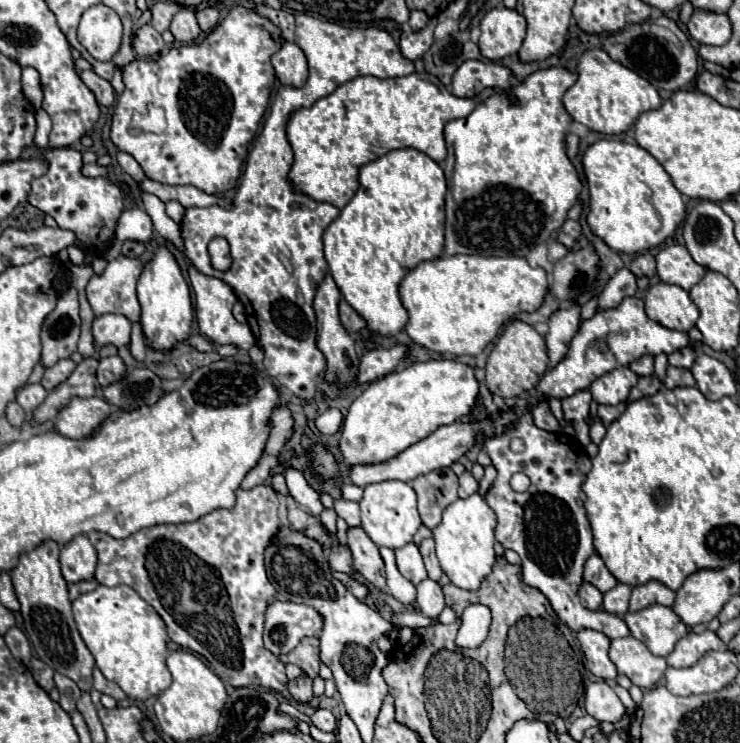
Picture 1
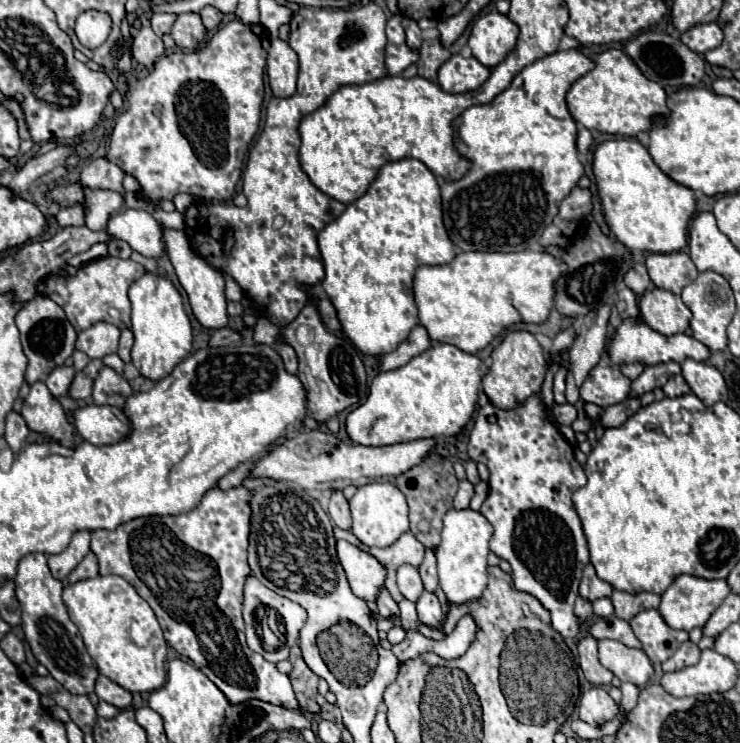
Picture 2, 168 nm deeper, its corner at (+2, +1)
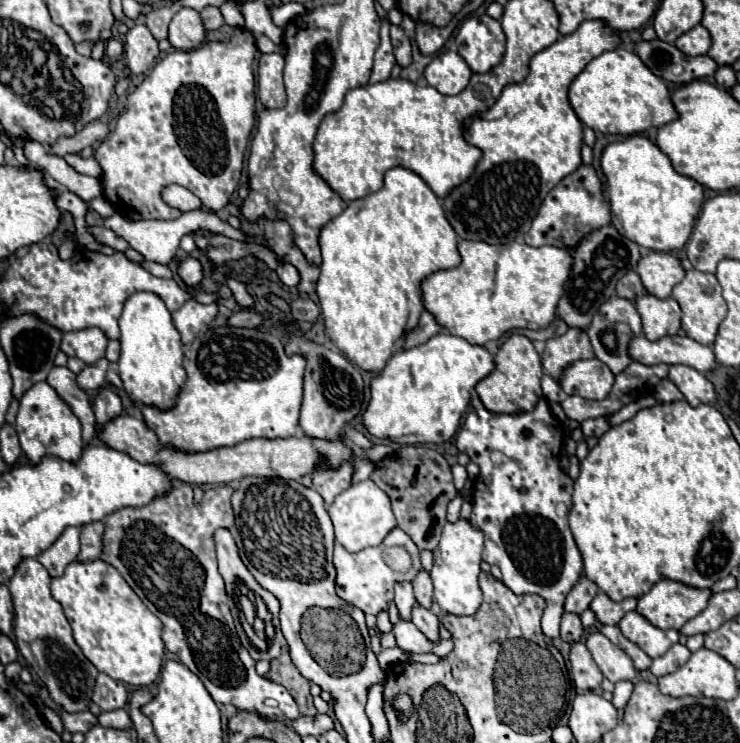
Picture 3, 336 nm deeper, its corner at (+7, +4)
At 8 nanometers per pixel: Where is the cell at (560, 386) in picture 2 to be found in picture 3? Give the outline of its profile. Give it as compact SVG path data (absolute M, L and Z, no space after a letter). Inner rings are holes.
M568 328L564 336L550 338L546 342L546 350L542 354L542 366L544 370L558 380L562 370L582 358L592 358L594 350L590 346L588 334L582 328Z

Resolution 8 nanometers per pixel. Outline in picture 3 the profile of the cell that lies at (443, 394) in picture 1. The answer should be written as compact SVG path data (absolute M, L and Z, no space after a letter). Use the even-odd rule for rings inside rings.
M440 332L426 344L396 352L372 380L372 400L364 412L364 426L376 438L398 444L440 444L450 440L462 412L470 404L470 390L494 370L494 356L484 346L468 344L460 336Z

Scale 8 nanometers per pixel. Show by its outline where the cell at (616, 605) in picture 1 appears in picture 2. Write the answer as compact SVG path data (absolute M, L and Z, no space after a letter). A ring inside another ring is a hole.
M601 597L593 603L593 613L599 615L599 617L609 617L615 613L613 609L613 601L609 601L609 597Z

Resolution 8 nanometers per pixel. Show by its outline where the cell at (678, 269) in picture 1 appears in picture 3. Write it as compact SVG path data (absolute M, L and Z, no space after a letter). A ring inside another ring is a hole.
M652 252L638 262L636 268L648 294L656 298L668 298L672 288L684 278L684 268L680 260L666 252Z

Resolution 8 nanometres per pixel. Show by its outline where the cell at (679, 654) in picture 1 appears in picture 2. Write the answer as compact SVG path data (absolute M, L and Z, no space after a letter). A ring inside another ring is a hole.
M685 641L673 657L669 657L665 663L663 663L663 671L679 671L679 669L685 669L689 665L695 665L699 661L699 655L701 655L701 649L691 643L691 641Z

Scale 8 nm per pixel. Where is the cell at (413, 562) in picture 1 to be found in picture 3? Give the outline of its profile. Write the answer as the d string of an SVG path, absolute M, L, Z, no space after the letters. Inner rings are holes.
M398 582L398 584L396 584L394 604L396 604L396 608L398 608L400 618L402 618L402 620L410 620L412 606L416 604L416 598L414 598L412 584L410 584L410 582Z

